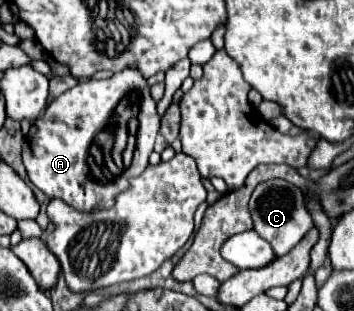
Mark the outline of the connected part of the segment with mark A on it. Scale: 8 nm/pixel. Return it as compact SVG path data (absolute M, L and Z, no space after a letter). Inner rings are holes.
M125 68L107 80L89 80L85 84L77 84L55 98L47 106L41 120L31 124L31 130L23 142L23 162L29 180L49 198L61 198L69 206L89 212L95 206L111 206L115 196L127 190L129 180L147 168L157 132L157 104L151 100L147 80L141 76L141 72ZM127 96L137 96L139 102L137 146L129 166L125 166L121 160L123 146L117 148L115 138L109 138L109 120L117 104Z

